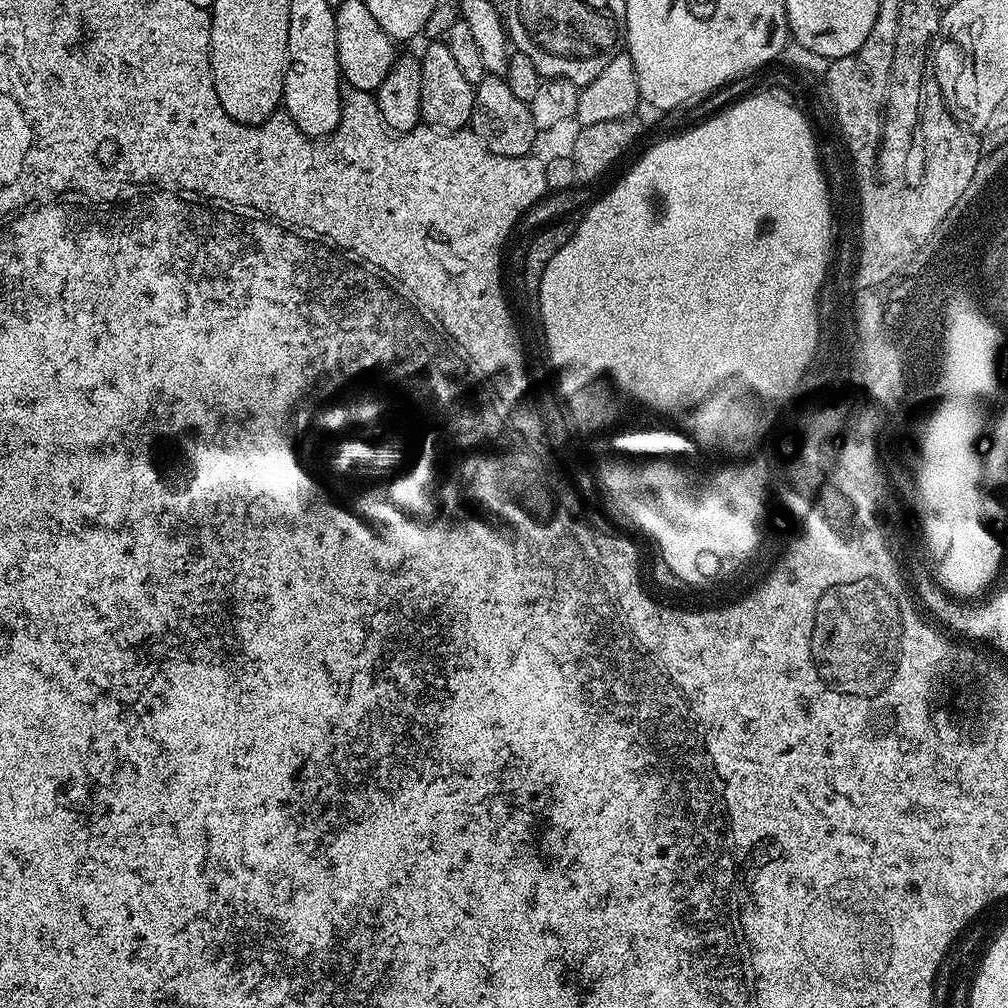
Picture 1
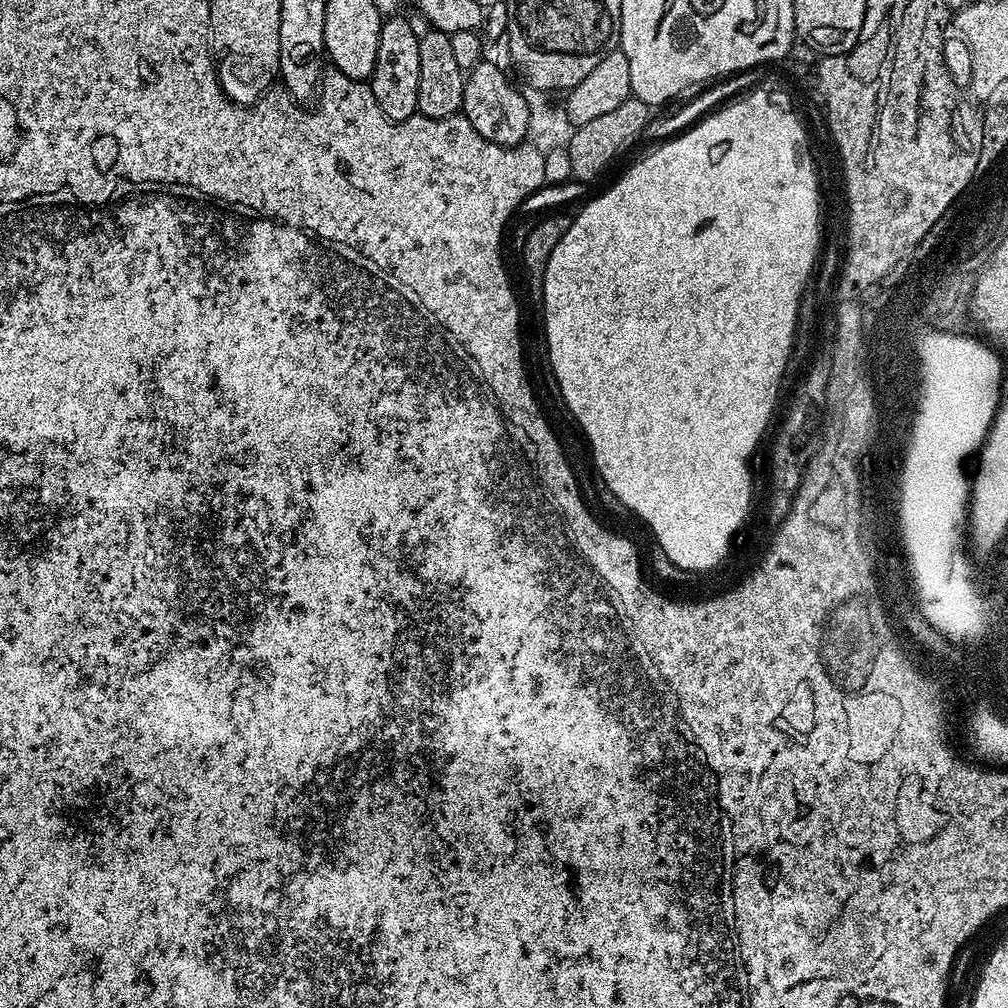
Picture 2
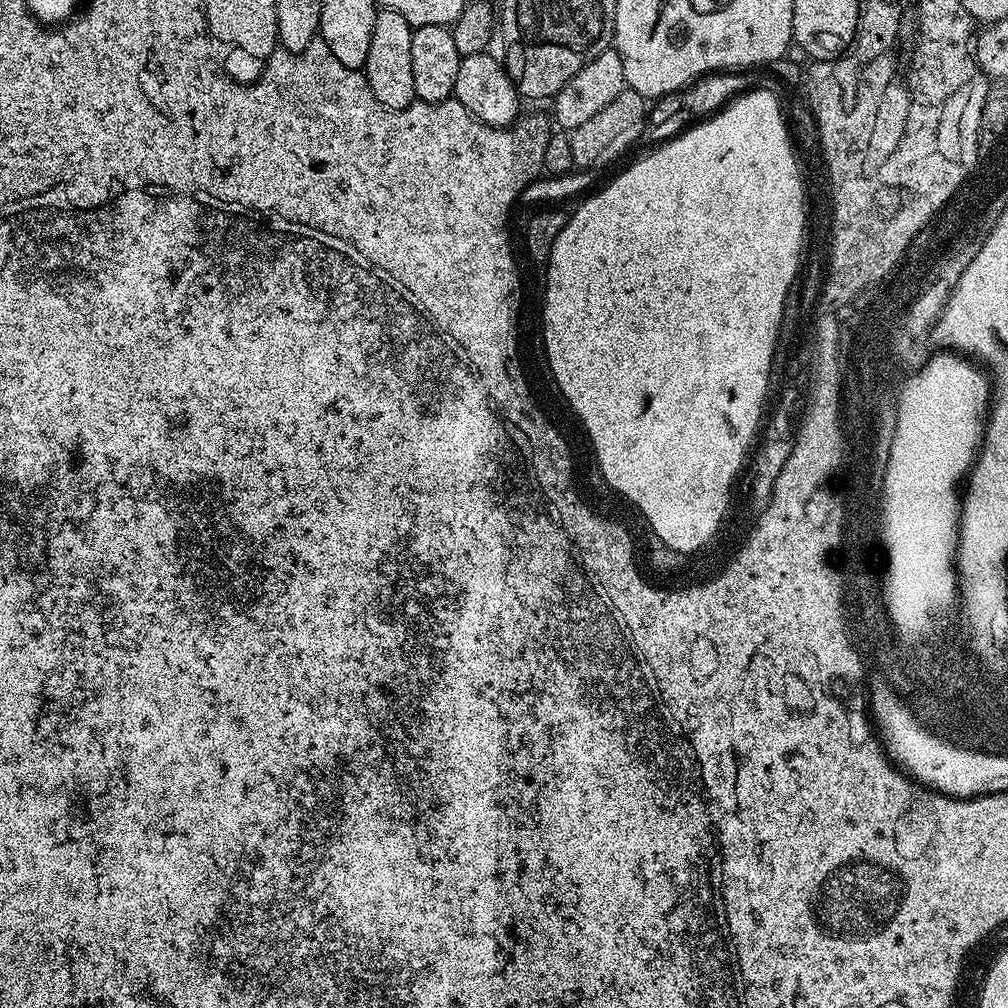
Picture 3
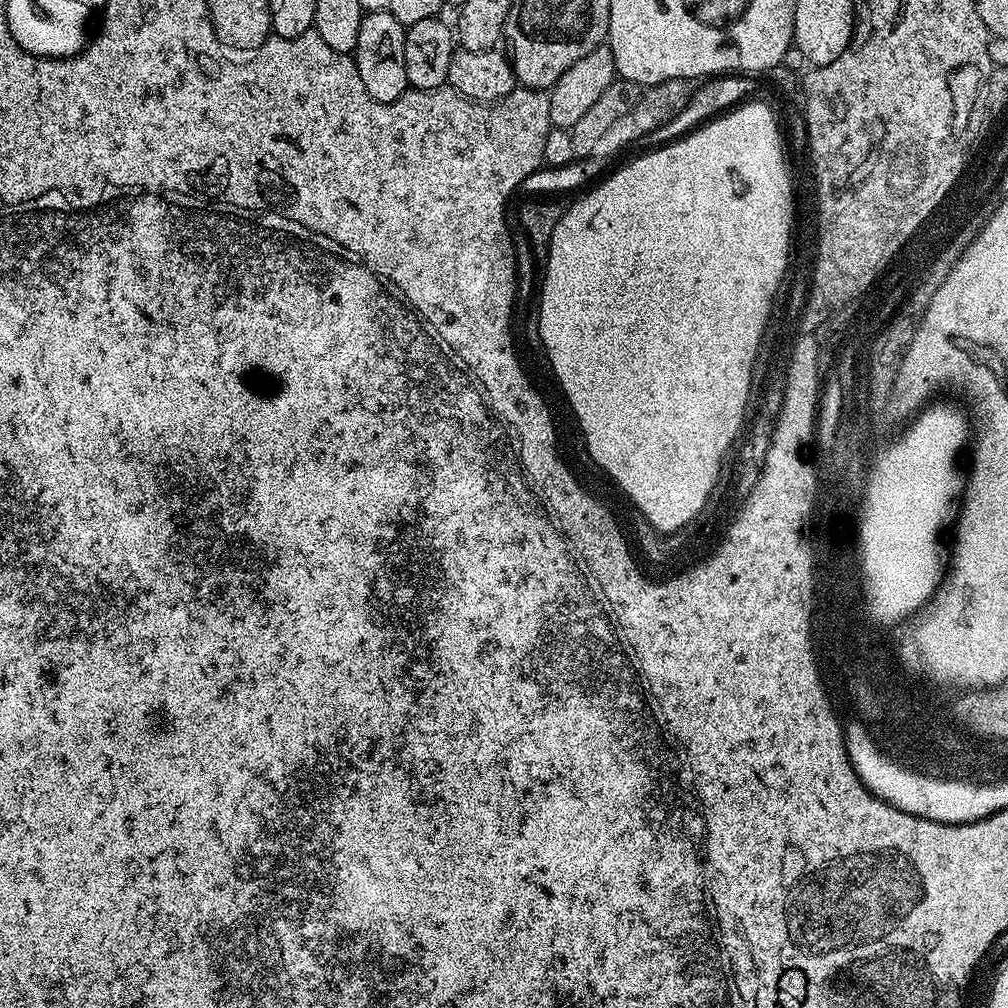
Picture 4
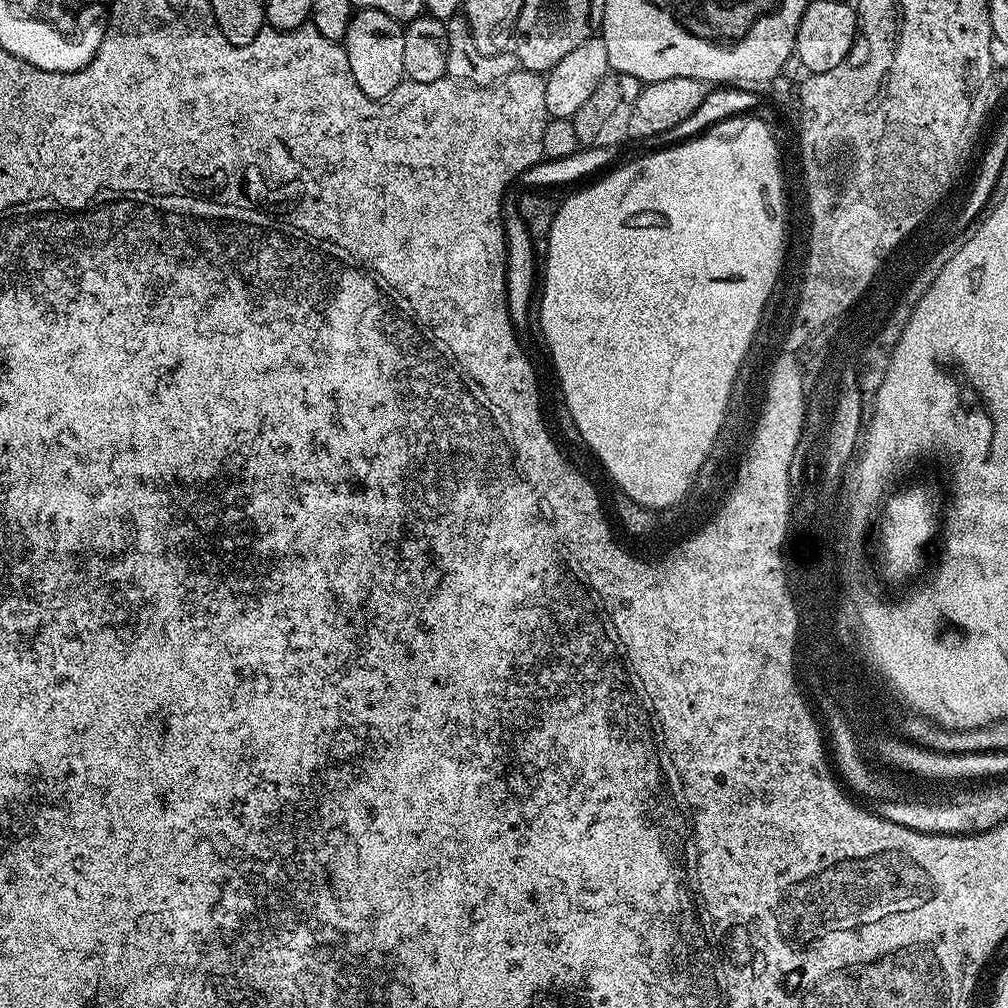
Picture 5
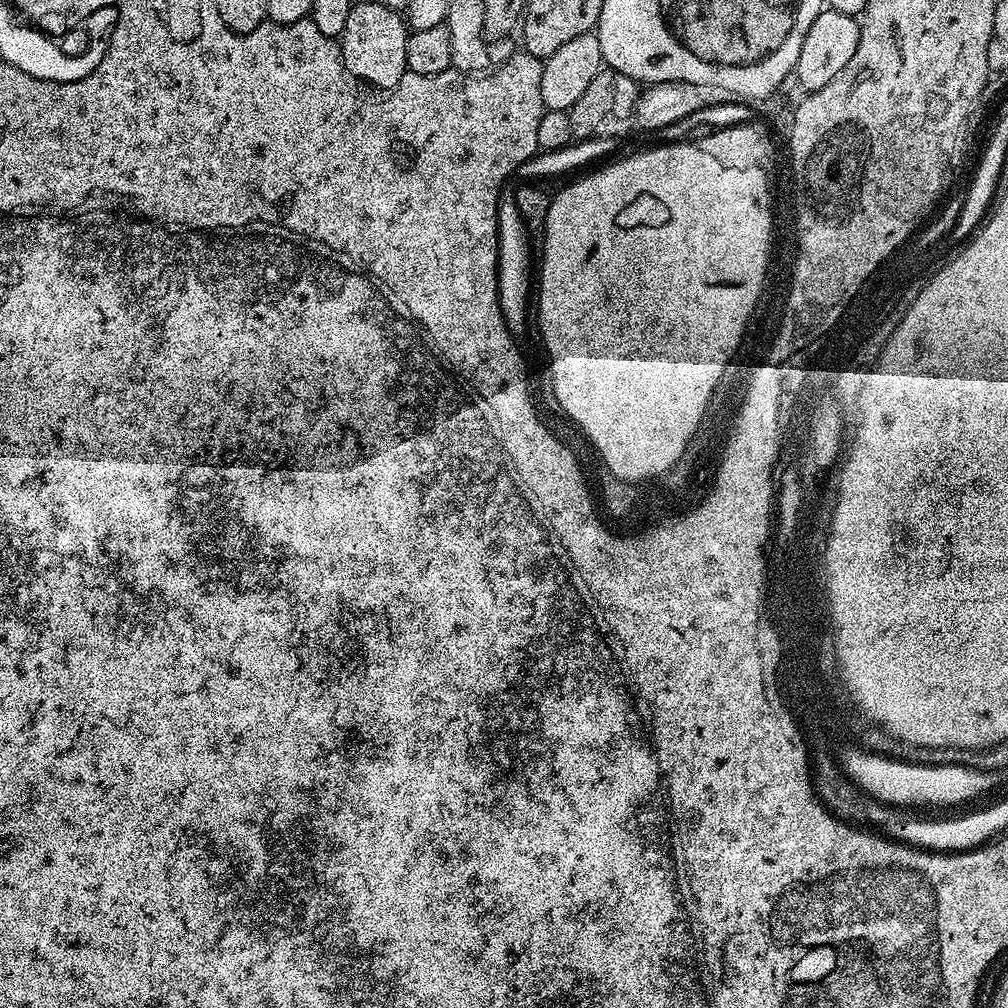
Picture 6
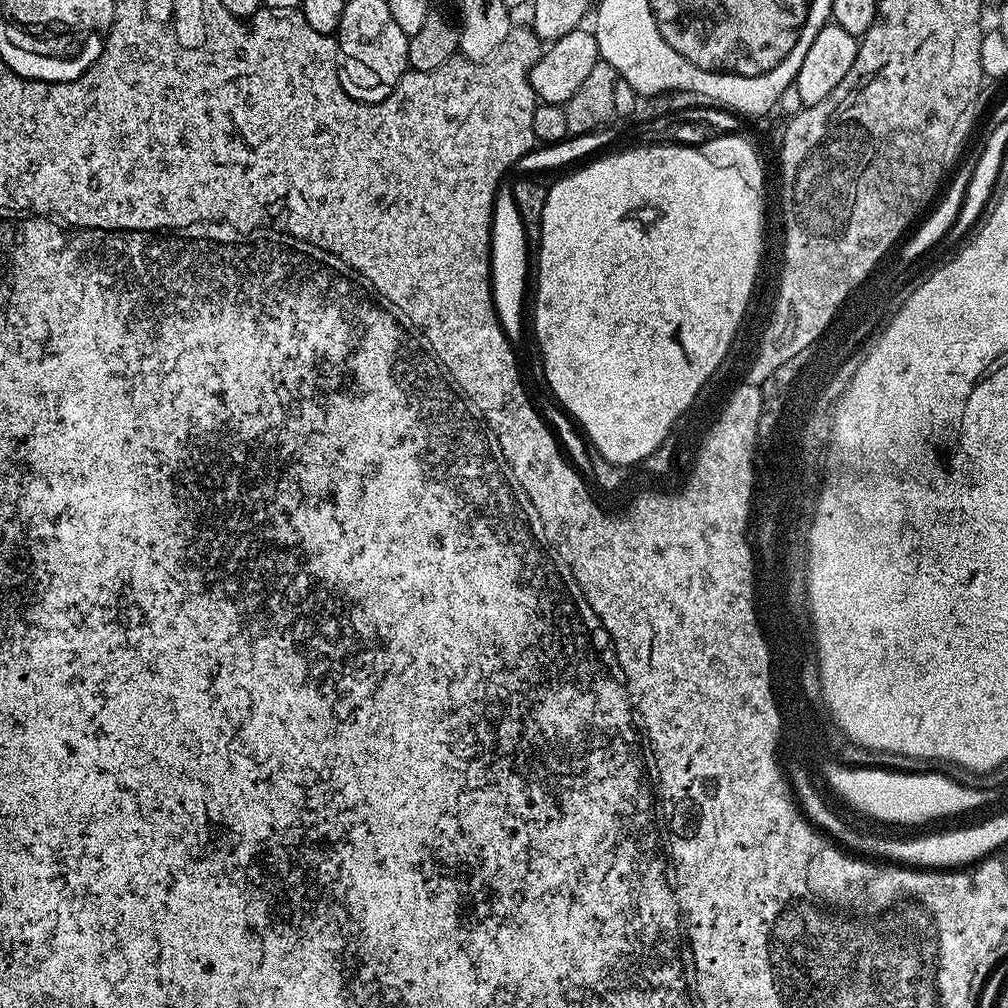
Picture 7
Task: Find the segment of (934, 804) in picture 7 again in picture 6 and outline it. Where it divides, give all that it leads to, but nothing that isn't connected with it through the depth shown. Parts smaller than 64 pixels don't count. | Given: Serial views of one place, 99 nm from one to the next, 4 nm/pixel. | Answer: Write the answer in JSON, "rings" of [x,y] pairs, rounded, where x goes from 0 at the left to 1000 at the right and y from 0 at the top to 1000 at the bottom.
{"rings":[[[852,744],[841,746],[835,753],[839,769],[849,778],[858,790],[866,790],[877,798],[905,800],[901,798],[930,798],[937,802],[939,798],[956,798],[968,794],[979,786],[984,786],[992,778],[993,767],[966,764],[958,760],[911,760],[884,754],[870,746]]]}

